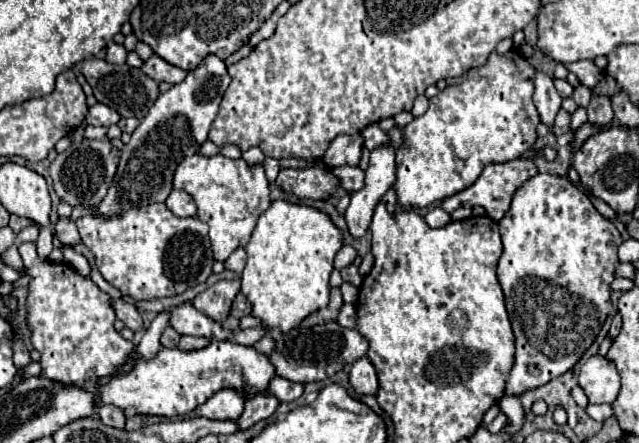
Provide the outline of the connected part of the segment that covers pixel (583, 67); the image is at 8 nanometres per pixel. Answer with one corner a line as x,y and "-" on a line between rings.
576,61
576,63
570,63
570,65
566,65
568,67
568,71
572,71
572,73
576,73
576,77
580,79
580,83
582,85
586,85
586,87
596,87
596,83
602,79
602,75
604,75
604,71
600,69
600,67
596,67
596,63
594,61

